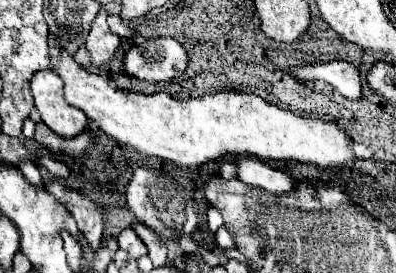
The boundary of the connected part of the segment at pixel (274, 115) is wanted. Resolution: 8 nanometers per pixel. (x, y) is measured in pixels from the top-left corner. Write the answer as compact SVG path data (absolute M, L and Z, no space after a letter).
M49 34L49 56L51 70L63 80L65 100L83 110L107 136L147 156L157 156L179 166L199 166L227 154L247 154L259 160L295 160L317 164L319 168L341 166L355 156L351 148L353 138L333 122L293 116L293 112L266 103L255 94L219 92L191 100L175 100L165 92L151 96L139 92L125 94L111 76L87 72L73 56L67 56L65 50L57 46L53 34Z

